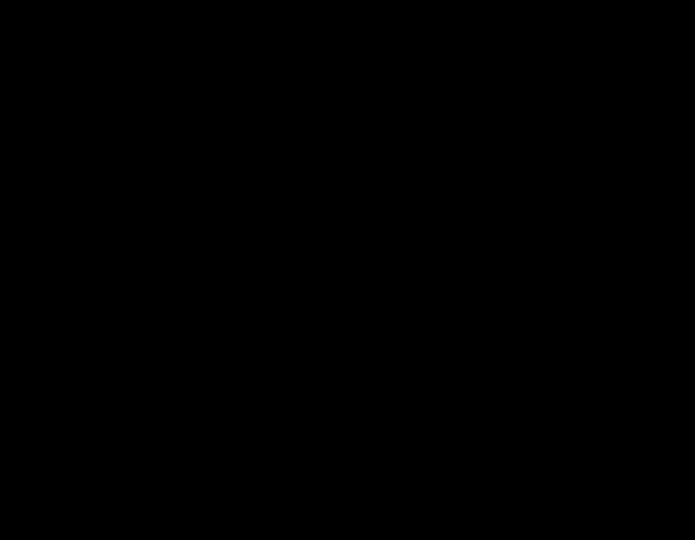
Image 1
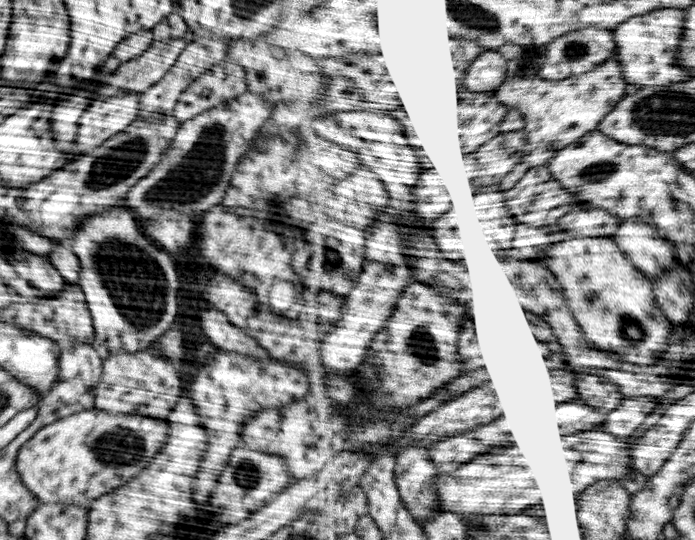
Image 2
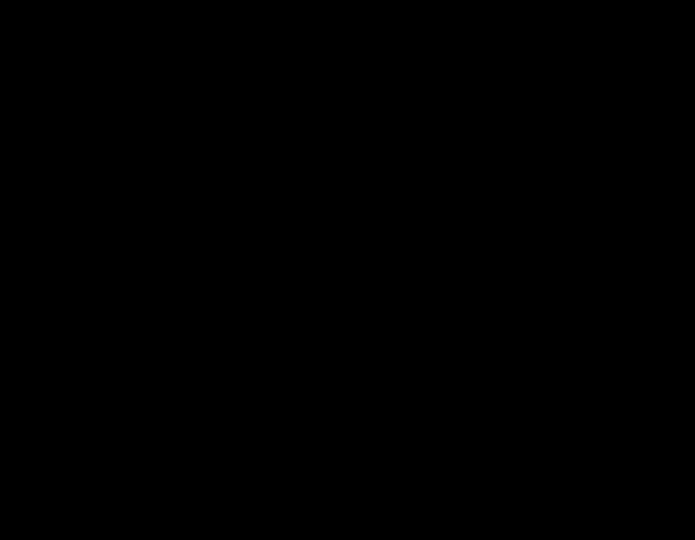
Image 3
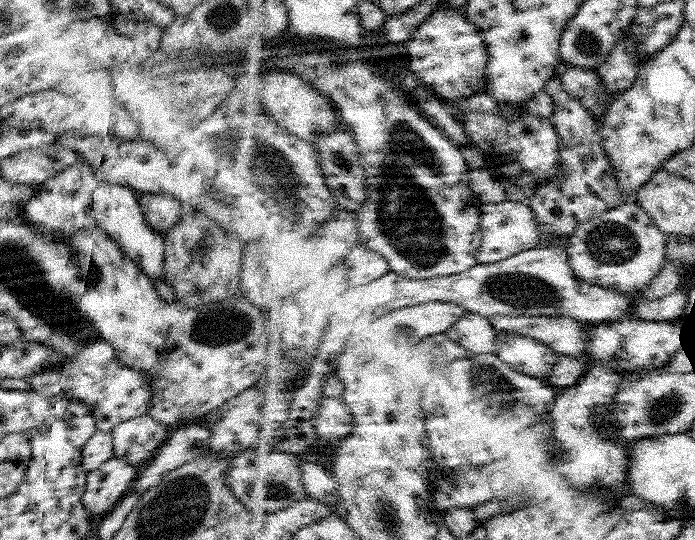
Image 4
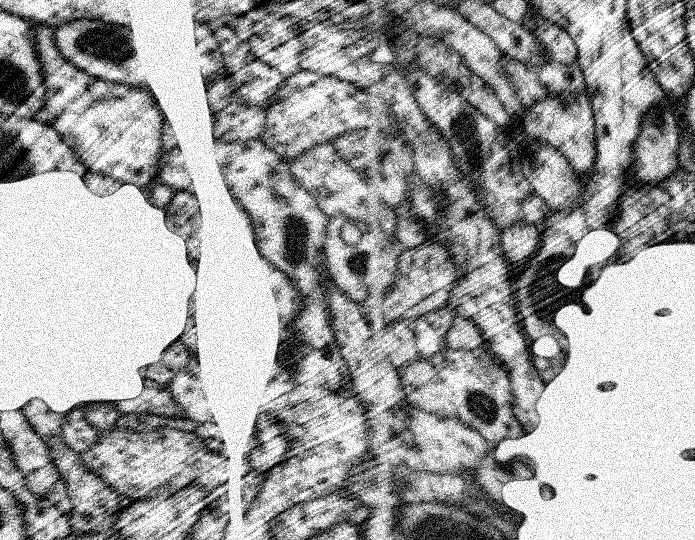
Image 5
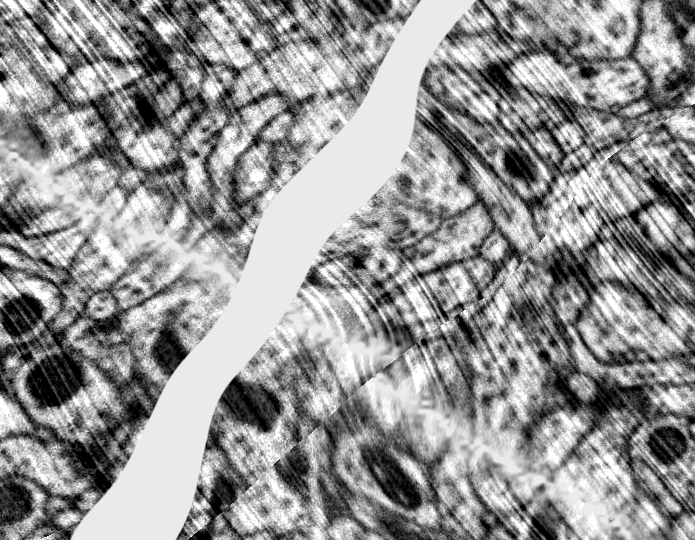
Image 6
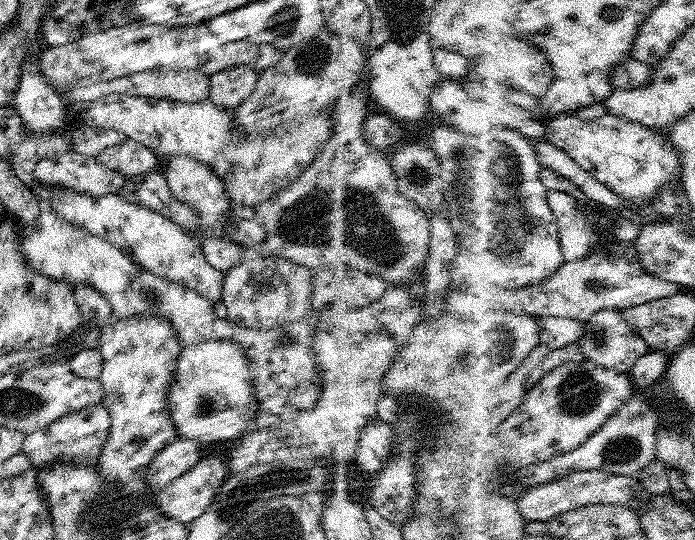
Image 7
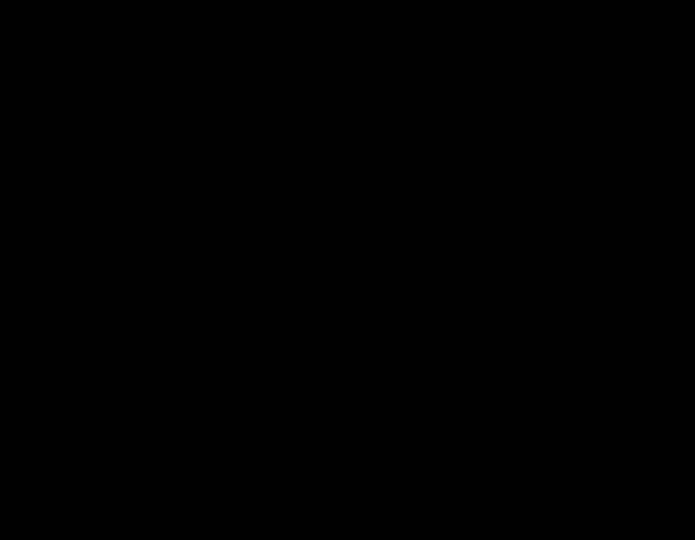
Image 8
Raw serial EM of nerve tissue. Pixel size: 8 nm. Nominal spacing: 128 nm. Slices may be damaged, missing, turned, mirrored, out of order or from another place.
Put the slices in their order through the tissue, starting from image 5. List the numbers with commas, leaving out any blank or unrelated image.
5, 2, 6, 7, 4

